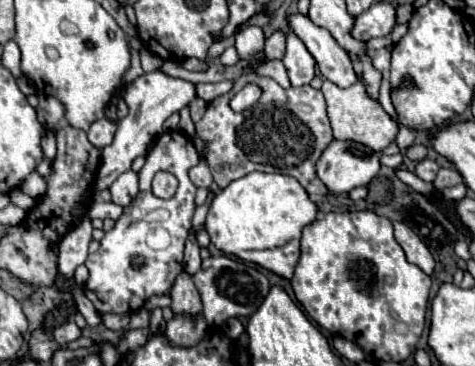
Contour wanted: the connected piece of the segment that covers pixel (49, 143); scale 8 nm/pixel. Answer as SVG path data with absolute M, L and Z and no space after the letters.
M48 131L48 133L44 135L44 139L42 139L42 149L44 149L44 155L46 155L48 159L54 159L54 157L56 157L56 137L54 137L52 131Z

